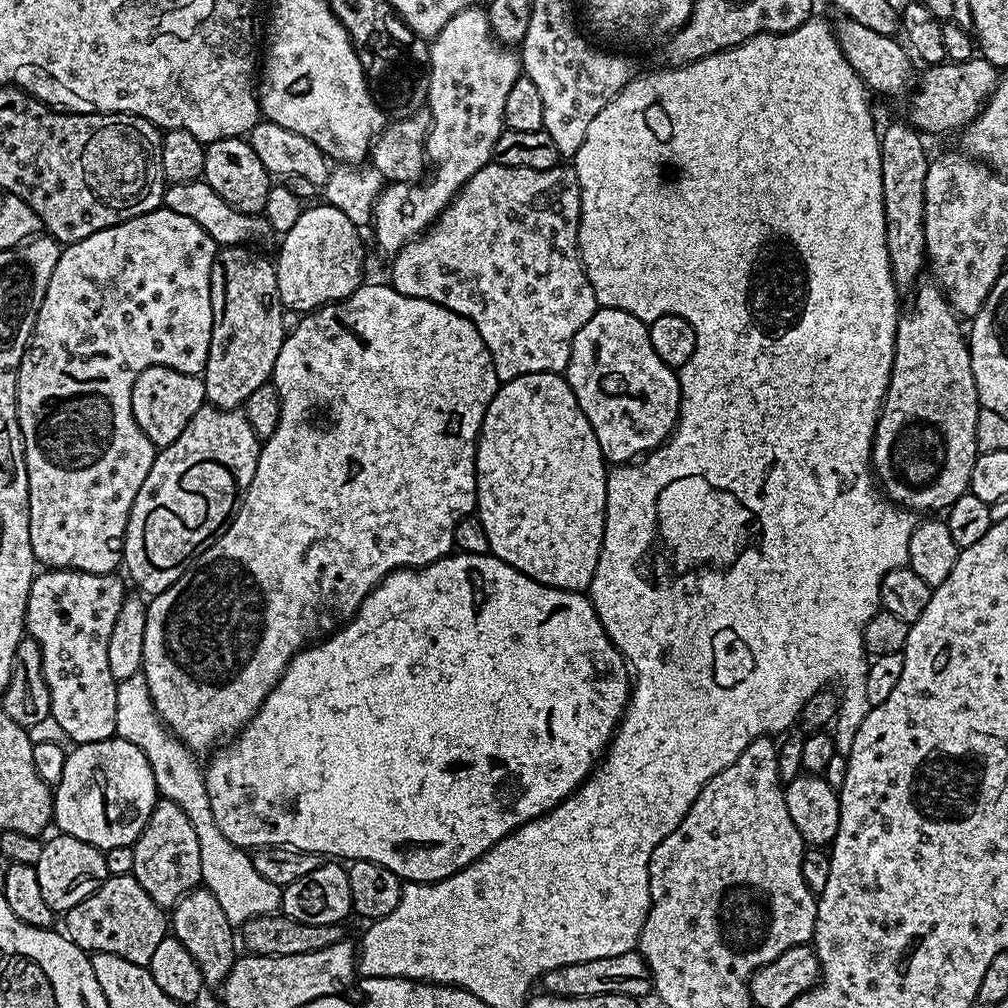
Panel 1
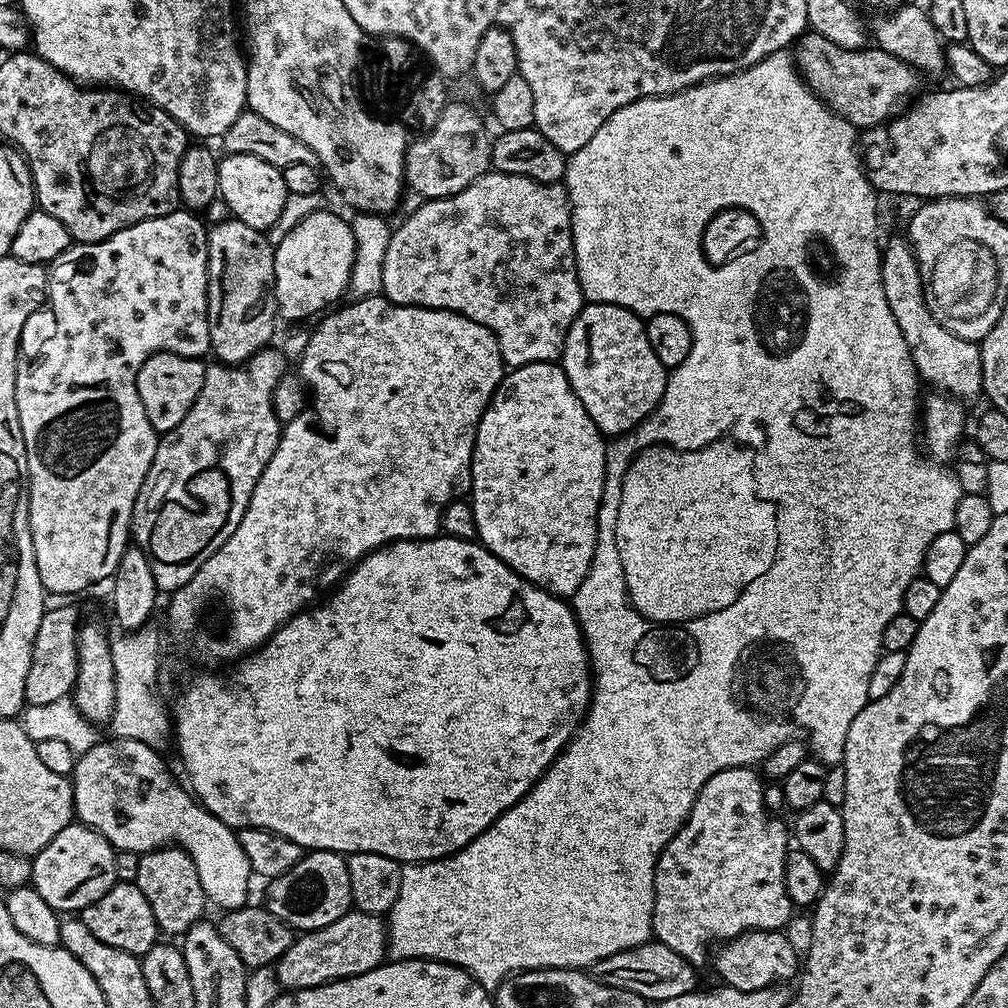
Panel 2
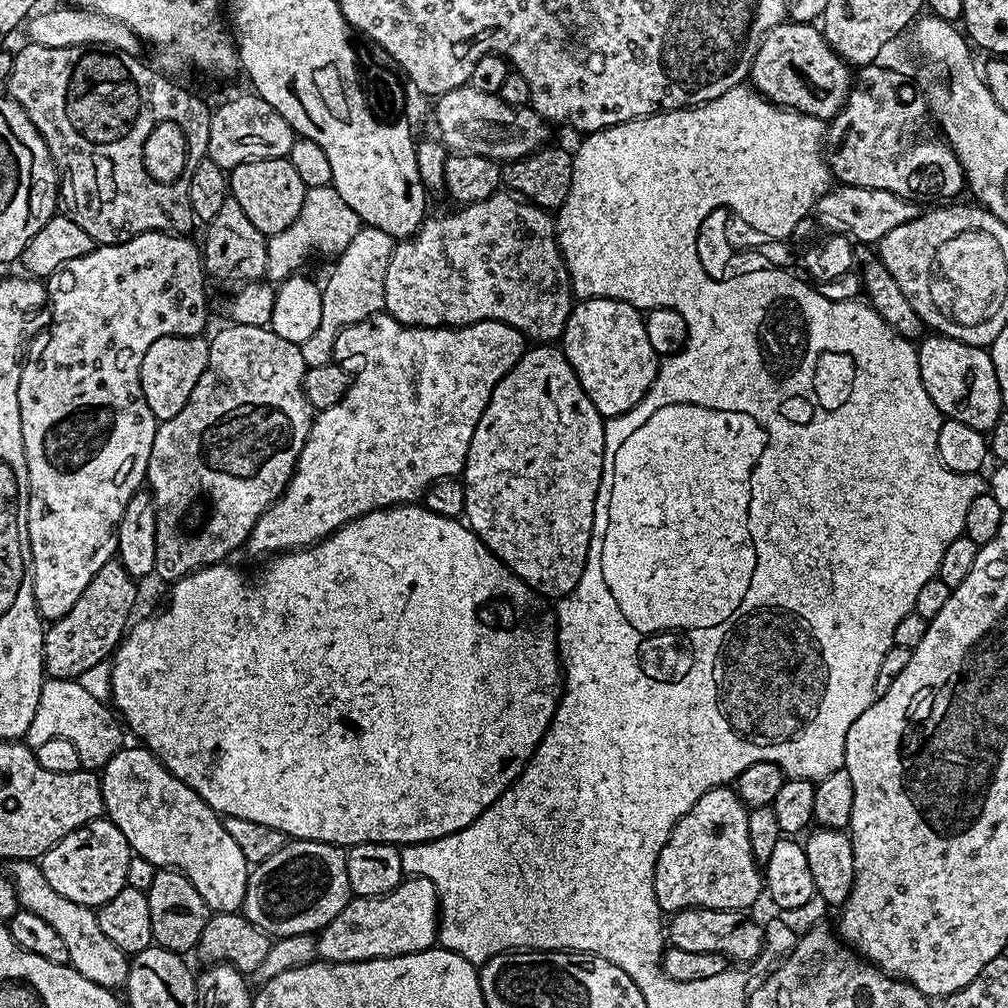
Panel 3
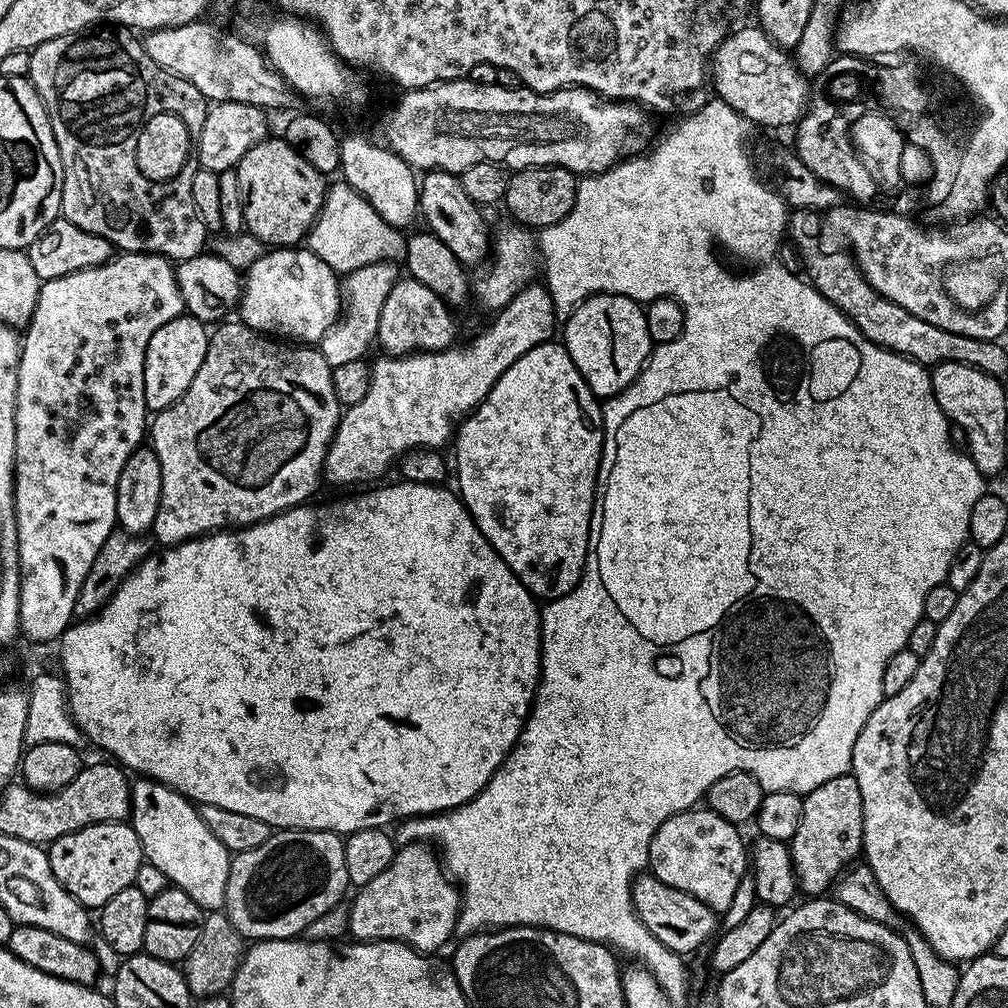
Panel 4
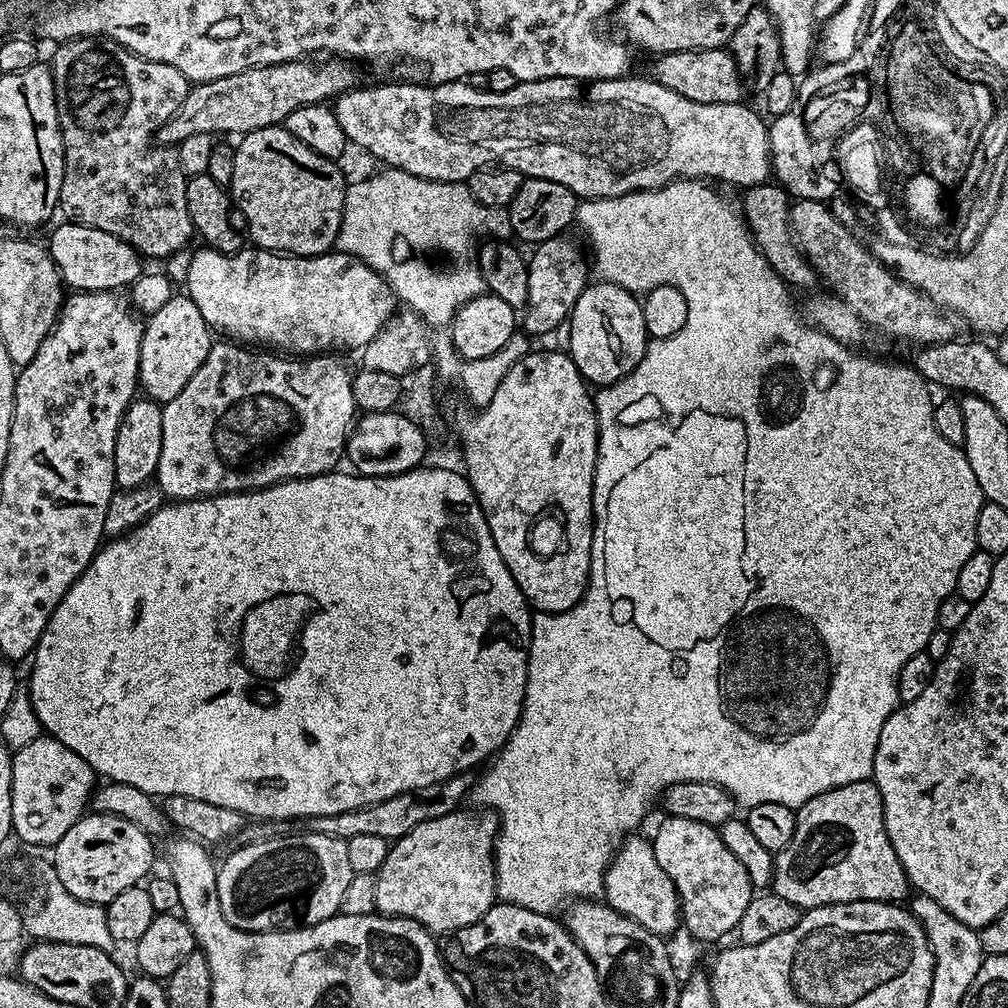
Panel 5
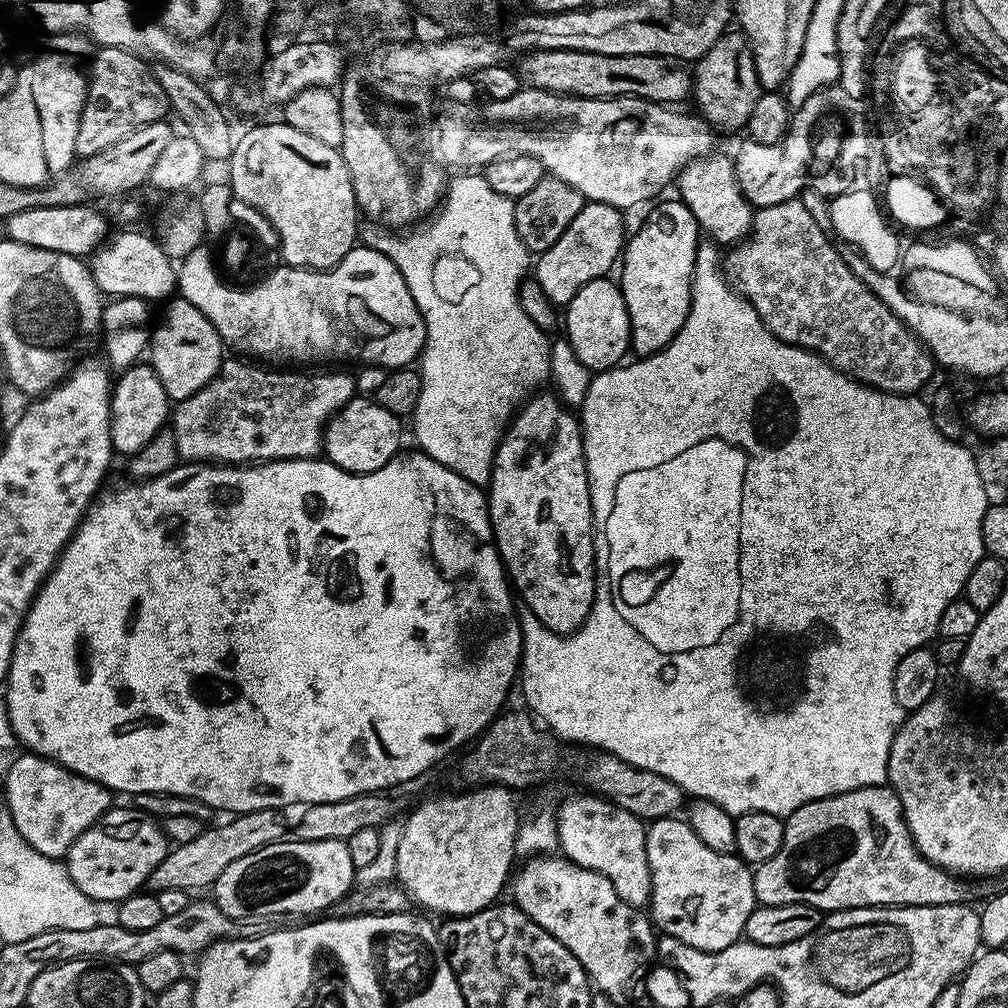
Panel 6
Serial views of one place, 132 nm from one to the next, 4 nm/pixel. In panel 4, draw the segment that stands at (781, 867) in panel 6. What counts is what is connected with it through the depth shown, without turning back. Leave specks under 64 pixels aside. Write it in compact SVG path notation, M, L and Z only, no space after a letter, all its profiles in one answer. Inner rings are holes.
M852 775L830 778L830 782L822 782L818 790L804 796L802 806L802 822L798 822L798 830L790 842L792 861L796 871L796 882L801 893L812 898L820 898L824 892L833 887L839 880L841 872L849 867L861 855L864 846L862 838L862 790L858 790L858 782Z

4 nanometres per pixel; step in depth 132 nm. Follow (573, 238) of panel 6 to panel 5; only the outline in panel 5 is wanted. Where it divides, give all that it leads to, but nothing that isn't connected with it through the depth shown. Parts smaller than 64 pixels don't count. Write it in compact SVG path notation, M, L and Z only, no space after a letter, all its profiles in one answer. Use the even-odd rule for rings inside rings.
M568 234L543 240L535 245L533 252L536 253L527 261L529 294L528 304L522 311L522 328L529 337L552 334L560 322L571 317L578 298L590 283L590 264L581 241L577 240L571 240Z

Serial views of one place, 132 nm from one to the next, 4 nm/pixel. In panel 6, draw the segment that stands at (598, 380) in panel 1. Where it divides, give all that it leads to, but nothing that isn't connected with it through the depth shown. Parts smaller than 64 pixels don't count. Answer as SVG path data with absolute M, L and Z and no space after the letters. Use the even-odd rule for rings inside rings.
M605 278L586 282L572 301L567 304L562 324L568 327L566 339L573 347L574 354L593 373L603 372L606 368L615 368L629 355L632 343L630 330L630 314L626 310L624 295L620 292L619 283L615 279Z

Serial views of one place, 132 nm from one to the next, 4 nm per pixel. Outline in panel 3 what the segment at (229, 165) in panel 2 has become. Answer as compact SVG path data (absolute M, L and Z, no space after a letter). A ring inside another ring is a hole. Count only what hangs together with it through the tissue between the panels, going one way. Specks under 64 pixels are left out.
M287 158L283 160L255 160L240 164L228 172L228 190L231 199L242 206L246 218L258 226L264 237L270 237L286 230L290 222L300 213L306 191L298 170Z

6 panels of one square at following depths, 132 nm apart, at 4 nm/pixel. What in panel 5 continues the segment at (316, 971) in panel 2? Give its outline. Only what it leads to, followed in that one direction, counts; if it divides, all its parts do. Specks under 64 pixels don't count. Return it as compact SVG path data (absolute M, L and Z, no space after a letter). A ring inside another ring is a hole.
M457 810L442 814L442 818L430 818L422 826L414 826L410 834L391 841L386 862L374 874L375 911L385 916L405 916L418 922L433 934L451 934L462 926L470 926L497 903L496 865L494 849L500 821L491 810L476 810L476 813Z

